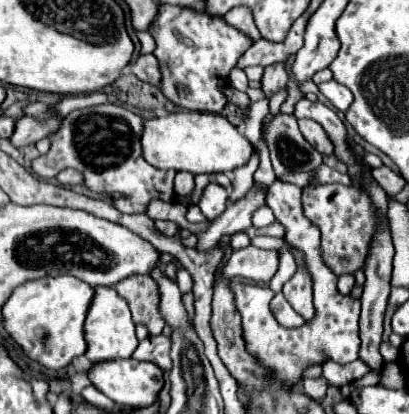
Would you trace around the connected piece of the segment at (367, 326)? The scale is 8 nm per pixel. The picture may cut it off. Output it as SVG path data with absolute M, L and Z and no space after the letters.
M383 225L383 231L377 231L373 243L371 243L371 251L367 257L367 265L365 265L365 287L363 287L363 295L361 295L361 351L359 357L371 367L377 369L383 365L383 357L379 353L379 345L381 345L381 335L383 335L383 317L385 317L385 309L387 309L387 299L389 299L389 291L391 291L391 261L393 261L393 243L391 243L391 233L389 227Z

